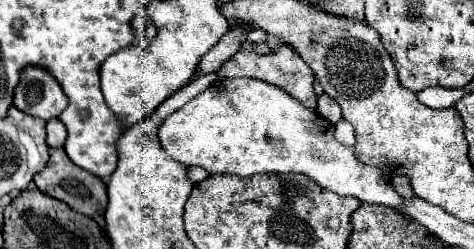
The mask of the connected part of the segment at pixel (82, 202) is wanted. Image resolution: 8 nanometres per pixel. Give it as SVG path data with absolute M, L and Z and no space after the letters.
M49 148L49 162L47 162L47 166L33 178L33 182L35 182L35 186L37 186L41 192L45 192L45 194L49 194L49 196L53 196L53 198L65 202L65 204L71 206L75 212L81 212L81 214L85 214L85 216L103 214L105 208L107 208L105 182L103 182L101 178L97 178L97 176L91 176L87 170L75 166L75 164L69 160L69 156L65 154L65 150L61 150L61 148Z

